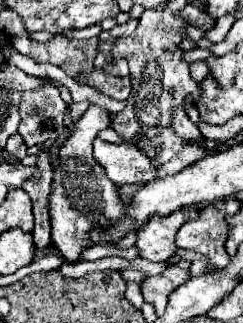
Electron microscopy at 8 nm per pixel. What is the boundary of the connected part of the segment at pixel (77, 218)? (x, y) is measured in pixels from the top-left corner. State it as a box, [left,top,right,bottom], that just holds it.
[48,104,124,262]

